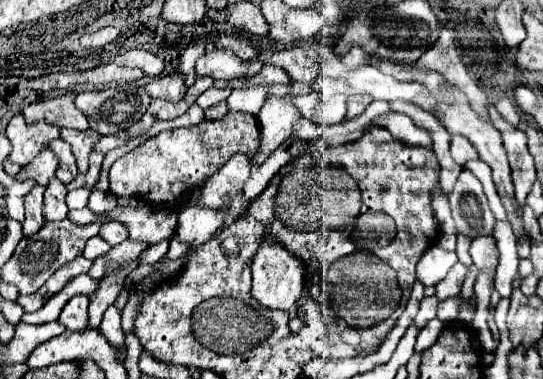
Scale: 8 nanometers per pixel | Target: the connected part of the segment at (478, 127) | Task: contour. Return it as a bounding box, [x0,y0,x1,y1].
[435,87,525,243]

